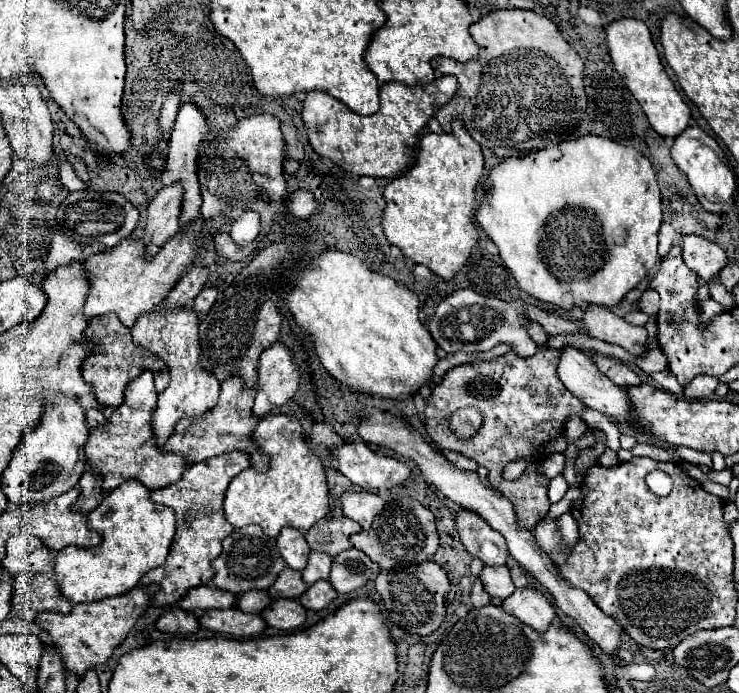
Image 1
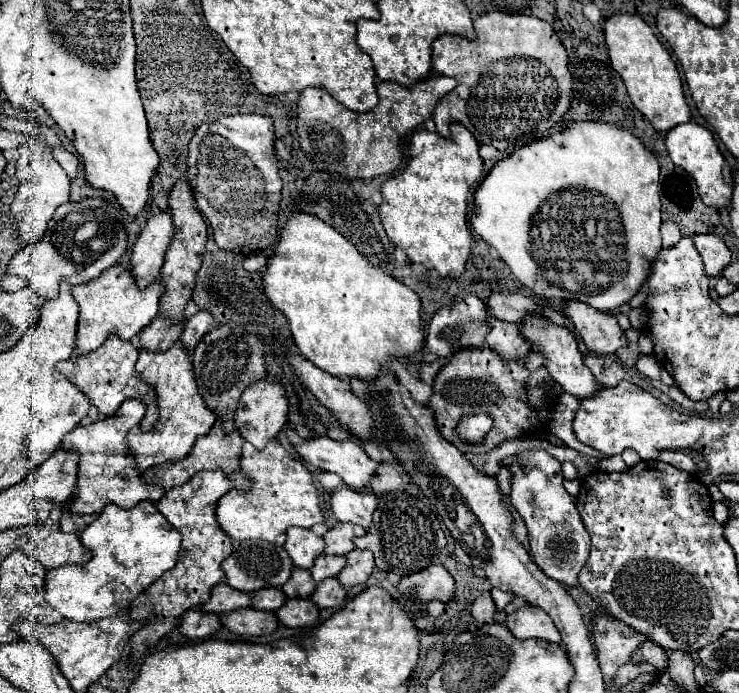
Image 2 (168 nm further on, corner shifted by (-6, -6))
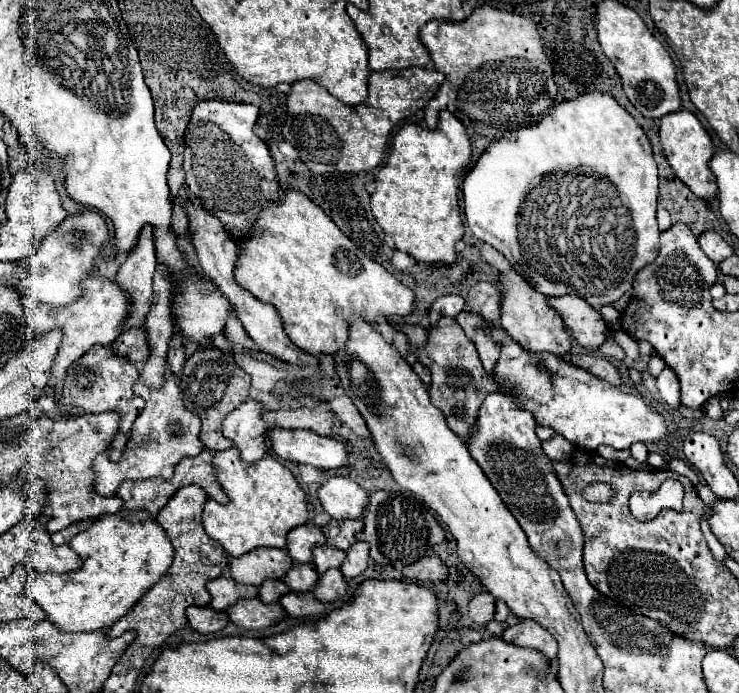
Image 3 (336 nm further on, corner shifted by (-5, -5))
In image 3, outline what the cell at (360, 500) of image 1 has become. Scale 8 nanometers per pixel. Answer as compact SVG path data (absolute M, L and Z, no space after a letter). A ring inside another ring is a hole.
M330 477L318 487L318 499L332 519L360 519L368 491L348 477Z

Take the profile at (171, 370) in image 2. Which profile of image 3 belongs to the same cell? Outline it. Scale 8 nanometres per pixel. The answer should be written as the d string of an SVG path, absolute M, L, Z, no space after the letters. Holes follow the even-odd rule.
M170 371L166 373L166 383L162 389L148 391L148 387L138 381L134 385L134 393L146 401L146 407L140 411L140 415L134 421L130 439L126 443L126 449L122 451L120 461L118 463L108 461L106 453L100 453L92 461L92 469L94 469L92 489L94 493L104 495L104 497L114 495L122 481L142 481L142 479L168 481L174 473L174 467L180 463L180 459L190 457L190 455L200 455L200 451L204 449L202 441L198 439L200 419L198 415L182 407L182 393L176 383L176 377Z

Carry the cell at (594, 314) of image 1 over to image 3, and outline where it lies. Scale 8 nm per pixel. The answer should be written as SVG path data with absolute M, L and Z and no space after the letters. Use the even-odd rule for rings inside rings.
M562 295L562 297L550 297L548 305L558 311L558 315L564 321L564 327L572 333L572 337L588 351L596 351L604 341L608 327L600 313L590 307L584 299L578 295Z

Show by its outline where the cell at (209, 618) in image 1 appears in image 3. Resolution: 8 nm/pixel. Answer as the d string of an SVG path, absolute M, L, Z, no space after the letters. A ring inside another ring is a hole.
M240 599L226 609L230 621L244 629L264 629L284 617L280 603L262 603L260 599Z

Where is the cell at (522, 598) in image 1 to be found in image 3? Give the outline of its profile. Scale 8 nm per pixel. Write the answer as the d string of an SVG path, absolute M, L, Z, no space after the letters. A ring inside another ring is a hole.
M520 621L518 625L508 627L502 639L516 647L530 647L540 651L550 665L556 661L556 639L550 637L550 633L534 621Z

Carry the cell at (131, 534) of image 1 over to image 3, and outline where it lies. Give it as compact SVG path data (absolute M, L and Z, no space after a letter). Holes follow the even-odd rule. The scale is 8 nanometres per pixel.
M118 511L114 515L104 515L102 519L96 519L90 529L86 529L84 533L78 533L70 541L70 549L74 549L82 559L82 567L78 571L72 571L66 575L30 573L24 583L26 595L30 595L34 603L46 611L48 619L60 631L66 631L66 633L98 631L114 625L168 571L174 555L168 535L158 527L156 519L152 519L146 511Z

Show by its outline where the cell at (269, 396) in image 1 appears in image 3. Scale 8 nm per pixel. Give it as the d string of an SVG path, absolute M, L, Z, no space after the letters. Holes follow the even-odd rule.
M248 399L238 405L222 423L222 433L240 451L240 459L256 463L268 451L266 431L270 425L264 421L264 409L258 401Z

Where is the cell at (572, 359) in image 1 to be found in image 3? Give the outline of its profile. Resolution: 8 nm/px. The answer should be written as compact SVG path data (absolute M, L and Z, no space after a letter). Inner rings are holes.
M504 271L500 277L500 325L506 329L506 333L528 351L548 351L562 357L570 349L570 335L562 319L558 319L558 313L548 307L546 297L532 289L516 271Z

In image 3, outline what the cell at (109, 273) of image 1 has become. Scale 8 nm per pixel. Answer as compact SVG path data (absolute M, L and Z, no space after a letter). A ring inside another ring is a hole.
M104 277L84 279L82 295L66 307L50 307L38 303L36 299L26 297L22 299L22 303L24 303L24 323L30 329L30 341L42 339L44 333L62 327L62 343L52 363L52 377L48 381L48 387L54 387L54 383L66 375L66 369L76 359L80 359L92 345L110 345L124 331L126 323L126 295L122 295L122 289L116 287L114 281Z

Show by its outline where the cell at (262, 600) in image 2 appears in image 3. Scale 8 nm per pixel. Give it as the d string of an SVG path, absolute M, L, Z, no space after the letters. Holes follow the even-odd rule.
M266 579L262 585L260 585L260 599L264 603L276 603L284 593L288 593L290 589L286 587L284 581L280 579Z

